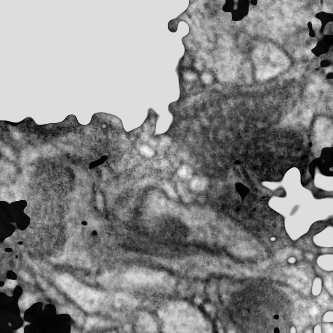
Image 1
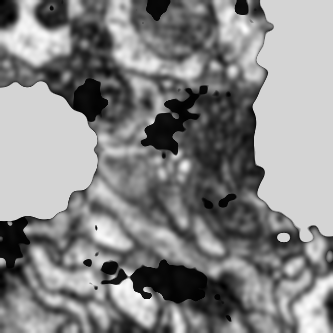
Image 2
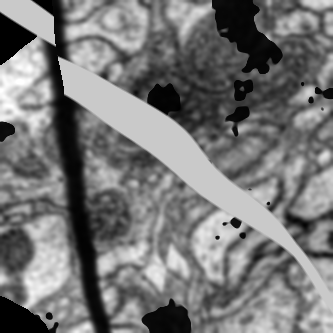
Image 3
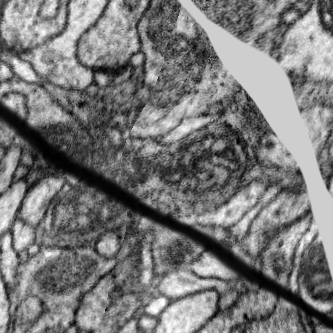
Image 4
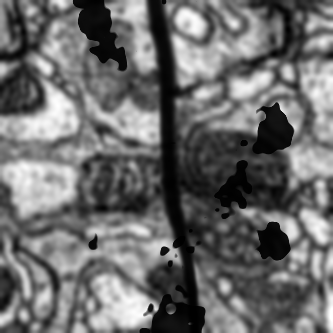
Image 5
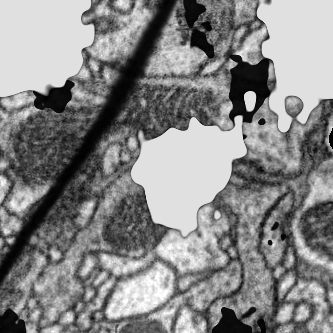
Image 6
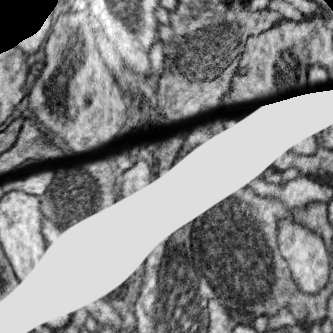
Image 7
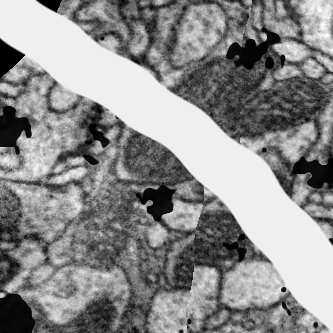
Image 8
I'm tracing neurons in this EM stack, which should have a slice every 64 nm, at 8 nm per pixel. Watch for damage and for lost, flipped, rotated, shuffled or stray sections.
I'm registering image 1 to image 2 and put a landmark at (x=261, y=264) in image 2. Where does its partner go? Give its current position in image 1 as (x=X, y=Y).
(x=295, y=251)

